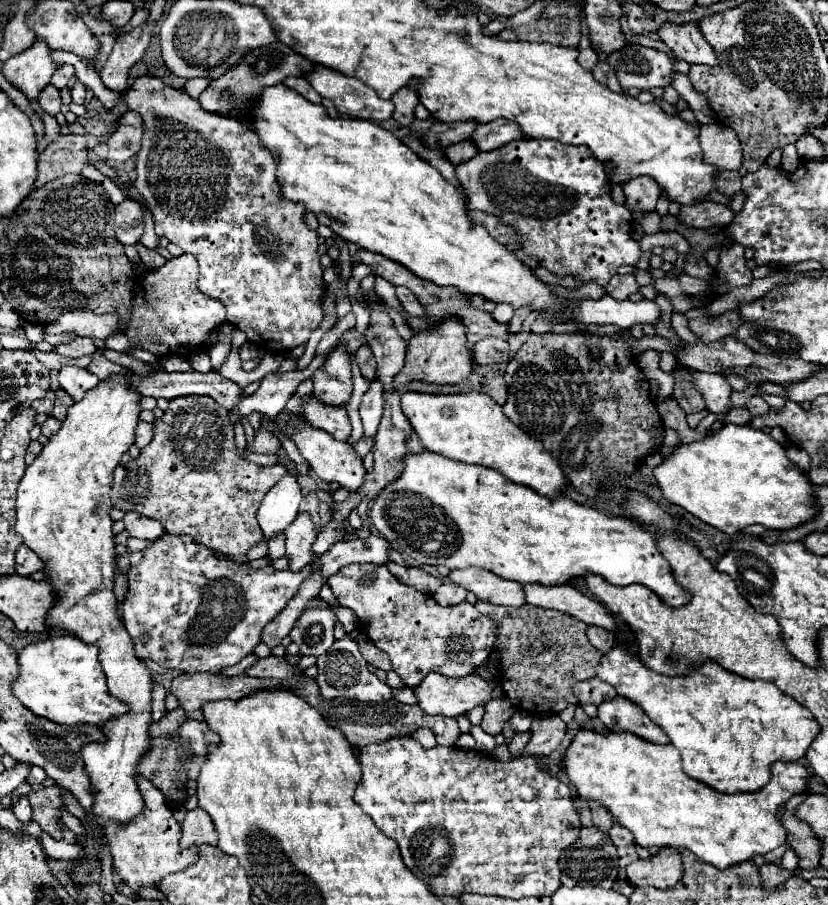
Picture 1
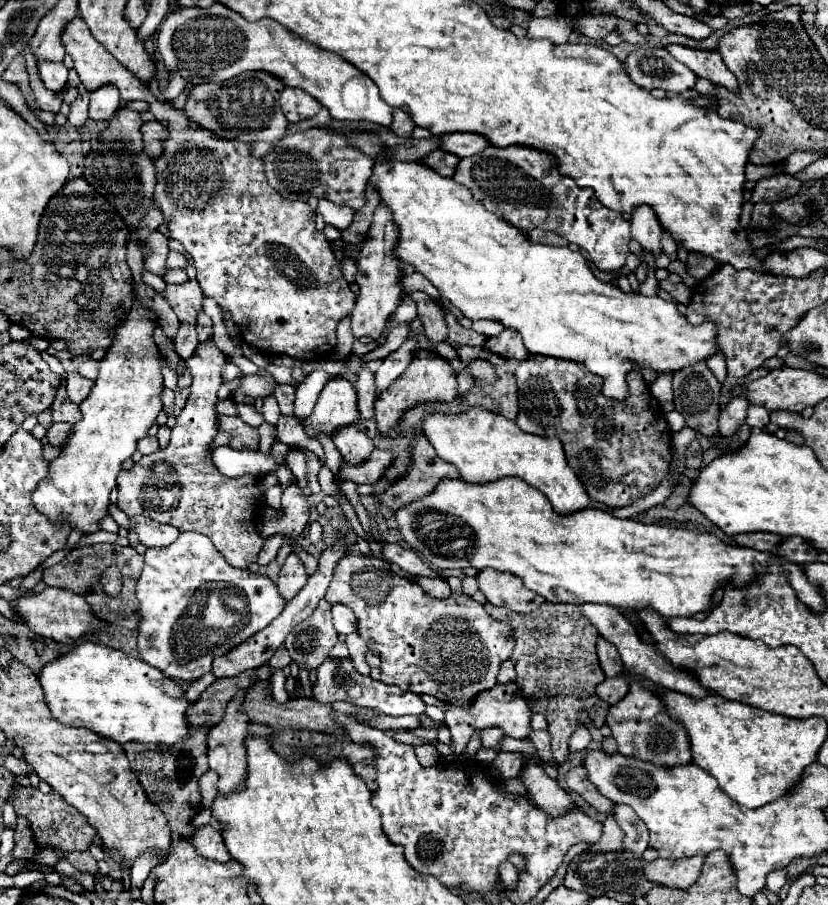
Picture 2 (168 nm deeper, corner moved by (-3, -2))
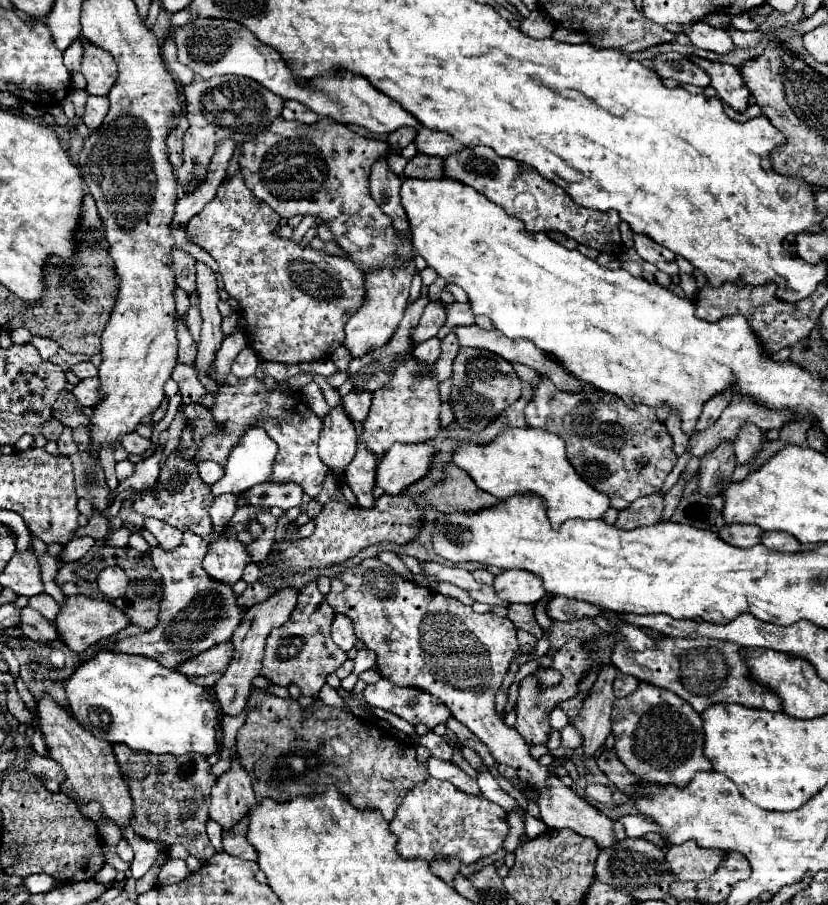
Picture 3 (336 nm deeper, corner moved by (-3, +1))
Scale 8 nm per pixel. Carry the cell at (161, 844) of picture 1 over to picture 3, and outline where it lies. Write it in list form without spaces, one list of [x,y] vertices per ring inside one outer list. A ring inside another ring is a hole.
[[[45,694],[37,702],[37,714],[39,714],[39,728],[45,736],[45,742],[49,746],[51,758],[57,760],[63,770],[67,772],[67,780],[63,784],[63,792],[73,798],[79,804],[85,802],[99,802],[103,812],[123,830],[131,822],[131,794],[127,790],[127,784],[123,782],[123,776],[119,774],[119,764],[115,762],[113,746],[109,742],[103,742],[101,738],[95,738],[91,732],[83,730],[79,722],[75,722],[73,716],[69,716],[63,708],[59,708],[49,694]]]

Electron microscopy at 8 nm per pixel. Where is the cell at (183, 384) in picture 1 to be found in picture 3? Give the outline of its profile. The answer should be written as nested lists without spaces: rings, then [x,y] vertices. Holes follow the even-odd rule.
[[[263,362],[263,370],[265,370],[265,374],[273,376],[275,380],[287,380],[301,372],[299,366],[287,366],[287,364],[275,364],[275,362]]]

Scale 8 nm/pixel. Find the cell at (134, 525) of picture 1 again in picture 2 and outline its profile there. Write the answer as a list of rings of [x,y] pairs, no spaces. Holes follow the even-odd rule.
[[[131,517],[129,525],[135,529],[139,541],[147,547],[171,545],[171,541],[175,541],[175,537],[179,537],[179,529],[175,529],[171,525],[155,523],[155,521],[145,519],[145,517]]]

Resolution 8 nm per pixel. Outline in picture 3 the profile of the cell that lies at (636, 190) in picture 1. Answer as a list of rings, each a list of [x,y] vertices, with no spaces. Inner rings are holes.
[[[635,234],[635,250],[645,262],[653,262],[661,272],[667,272],[671,276],[679,274],[675,254],[671,254],[671,250],[667,250],[663,246],[651,242],[651,238],[647,238],[643,234]]]

